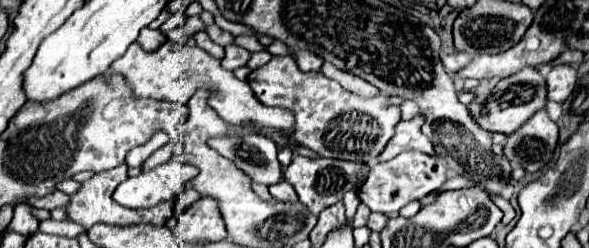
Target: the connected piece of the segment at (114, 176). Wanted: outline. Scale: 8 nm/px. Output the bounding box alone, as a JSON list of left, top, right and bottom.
[66,165,174,229]

